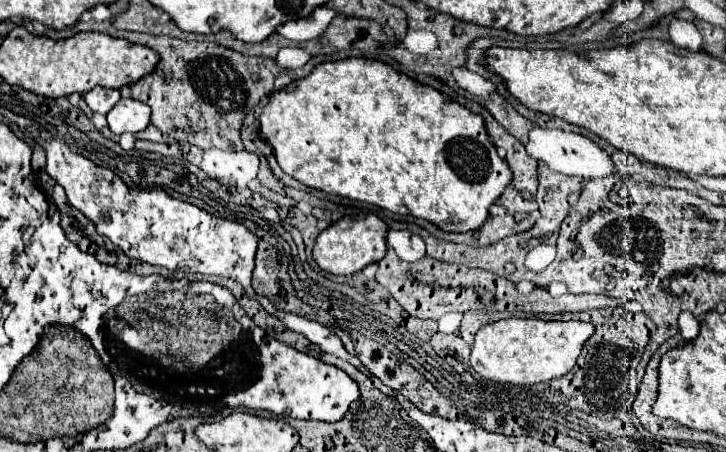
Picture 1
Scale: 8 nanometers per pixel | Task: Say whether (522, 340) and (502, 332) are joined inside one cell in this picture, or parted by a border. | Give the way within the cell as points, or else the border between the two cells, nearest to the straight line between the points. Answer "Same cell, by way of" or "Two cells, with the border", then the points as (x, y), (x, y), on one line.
Same cell, by way of (522, 338)

